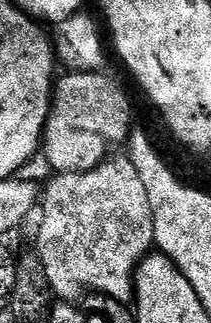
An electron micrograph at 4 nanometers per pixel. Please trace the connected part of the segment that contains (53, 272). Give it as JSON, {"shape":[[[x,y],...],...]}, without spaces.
{"shape":[[[107,157],[102,160],[100,165],[96,165],[87,171],[76,171],[74,173],[58,173],[53,176],[51,181],[40,195],[40,212],[42,220],[38,223],[38,248],[36,254],[42,263],[42,272],[48,279],[51,292],[62,301],[78,301],[87,293],[104,294],[114,298],[120,303],[129,304],[134,298],[134,272],[138,269],[138,264],[151,254],[154,242],[154,222],[152,221],[152,205],[148,205],[148,192],[144,189],[144,181],[140,181],[140,173],[136,173],[136,165],[132,165],[129,157],[114,159]]]}

